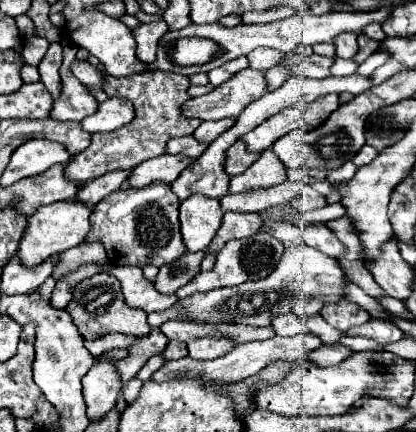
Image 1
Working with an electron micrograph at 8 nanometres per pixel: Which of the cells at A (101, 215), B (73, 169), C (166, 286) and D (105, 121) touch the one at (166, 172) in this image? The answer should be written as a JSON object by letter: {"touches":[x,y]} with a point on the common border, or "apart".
{"A":{"touches":[148,184]},"B":{"touches":[146,160]},"C":"apart","D":"apart"}

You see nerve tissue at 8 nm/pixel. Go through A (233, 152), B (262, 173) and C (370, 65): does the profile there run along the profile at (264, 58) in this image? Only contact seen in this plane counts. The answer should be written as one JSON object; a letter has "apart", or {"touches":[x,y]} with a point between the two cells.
{"A":"apart","B":"apart","C":"apart"}

